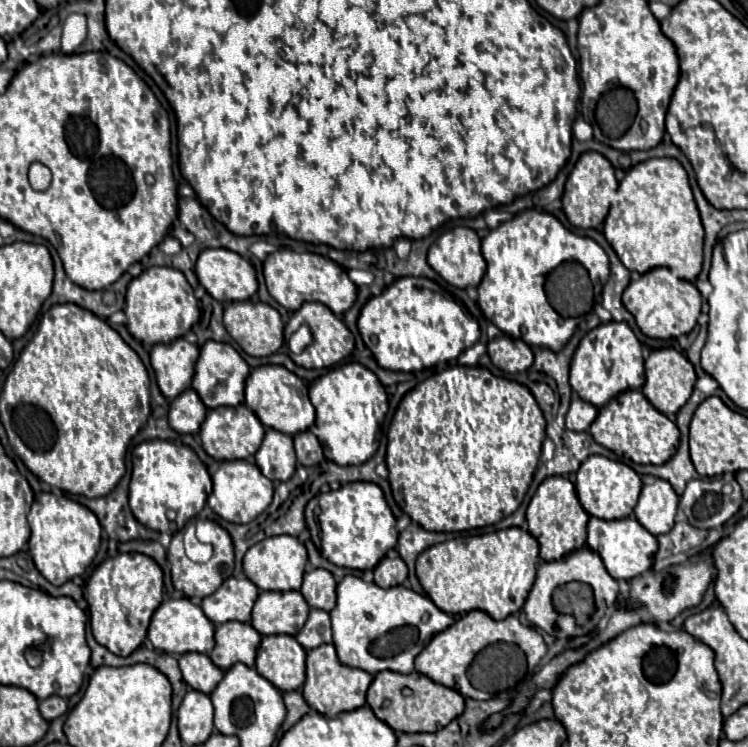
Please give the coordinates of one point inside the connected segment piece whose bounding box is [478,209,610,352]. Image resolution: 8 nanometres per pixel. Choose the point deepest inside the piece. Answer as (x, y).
(519, 252)

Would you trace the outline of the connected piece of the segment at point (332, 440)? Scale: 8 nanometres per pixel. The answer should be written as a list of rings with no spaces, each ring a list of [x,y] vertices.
[[[362,364],[330,368],[310,386],[310,400],[316,408],[312,432],[324,446],[324,456],[338,466],[358,466],[374,456],[382,438],[382,422],[388,412],[388,396],[374,372]]]

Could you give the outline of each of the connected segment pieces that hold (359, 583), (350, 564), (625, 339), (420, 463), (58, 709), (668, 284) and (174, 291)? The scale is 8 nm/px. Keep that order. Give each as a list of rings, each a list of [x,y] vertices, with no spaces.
[[[346,576],[336,588],[336,598],[330,618],[338,660],[370,674],[382,670],[400,674],[414,672],[414,658],[438,632],[454,624],[454,616],[436,608],[428,596],[416,594],[404,586],[386,590],[358,576]]]
[[[350,482],[338,490],[314,496],[306,506],[306,526],[326,560],[352,570],[372,570],[398,540],[396,520],[384,492],[372,482]]]
[[[608,322],[600,324],[588,332],[572,358],[570,368],[570,386],[572,390],[588,404],[602,408],[612,398],[626,390],[640,390],[644,384],[645,359],[642,358],[642,346],[626,322]]]
[[[452,366],[446,368],[444,372],[424,380],[422,384],[418,384],[414,390],[410,390],[394,418],[388,430],[388,452],[386,452],[386,466],[390,472],[390,488],[392,488],[392,496],[398,502],[398,506],[402,508],[404,514],[408,514],[416,524],[420,524],[424,530],[434,530],[434,532],[462,532],[462,530],[472,530],[472,528],[484,528],[484,526],[492,526],[496,522],[500,522],[502,518],[510,516],[520,502],[524,500],[524,494],[532,482],[536,464],[540,460],[540,448],[542,442],[546,438],[546,422],[542,416],[542,410],[538,408],[534,396],[530,394],[530,390],[518,382],[506,380],[506,378],[498,378],[494,376],[490,370],[480,368],[480,366]]]
[[[50,696],[50,698],[46,698],[46,700],[42,700],[40,702],[40,714],[48,720],[48,722],[52,722],[54,718],[58,718],[58,716],[62,716],[64,712],[66,712],[66,700],[64,698],[60,698],[60,696]]]
[[[654,268],[628,284],[628,288],[622,294],[622,304],[636,318],[636,324],[644,336],[668,340],[688,334],[696,326],[696,320],[700,316],[702,296],[692,282],[680,280],[668,268]]]
[[[152,266],[128,284],[124,314],[128,318],[128,324],[126,324],[128,332],[138,342],[142,342],[142,344],[170,344],[170,340],[182,338],[198,322],[200,308],[198,308],[198,300],[194,296],[192,286],[188,284],[188,280],[184,278],[184,274],[180,270],[174,270],[174,268],[168,268],[168,266]]]

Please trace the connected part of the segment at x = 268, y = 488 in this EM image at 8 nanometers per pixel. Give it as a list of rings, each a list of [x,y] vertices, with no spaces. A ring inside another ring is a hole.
[[[224,460],[214,478],[214,494],[208,498],[208,506],[226,522],[248,524],[262,514],[272,500],[272,482],[260,472],[254,462],[248,460]]]

